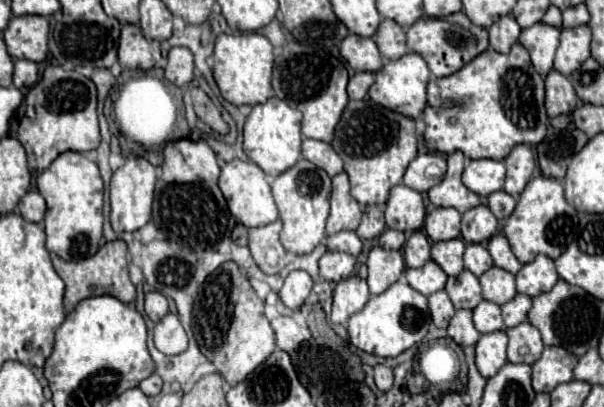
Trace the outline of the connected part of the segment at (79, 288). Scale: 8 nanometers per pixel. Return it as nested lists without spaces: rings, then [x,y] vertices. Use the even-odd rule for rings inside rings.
[[[120,239],[106,243],[104,247],[98,249],[98,253],[94,257],[88,257],[82,261],[64,261],[52,253],[52,263],[54,263],[56,273],[66,283],[66,293],[64,293],[66,311],[72,311],[78,305],[78,301],[92,297],[92,295],[116,295],[124,303],[130,303],[136,299],[136,287],[132,285],[132,281],[128,277],[126,243]]]

